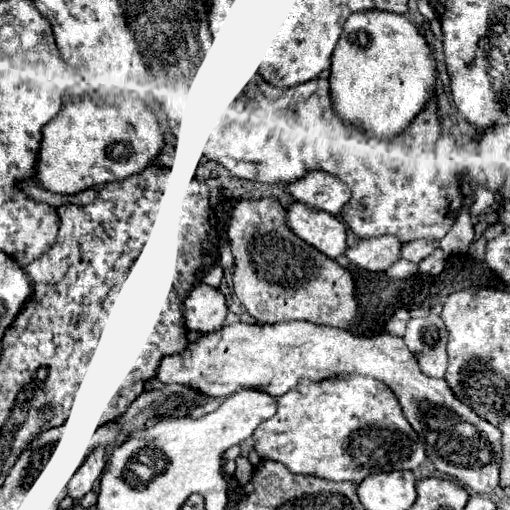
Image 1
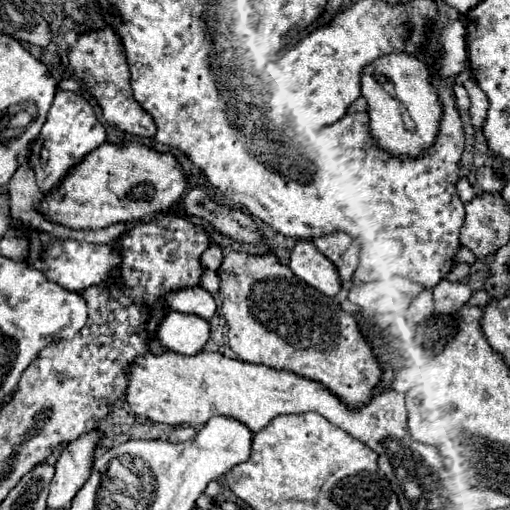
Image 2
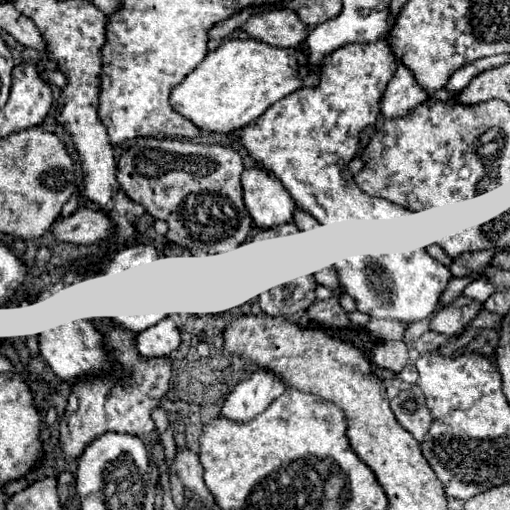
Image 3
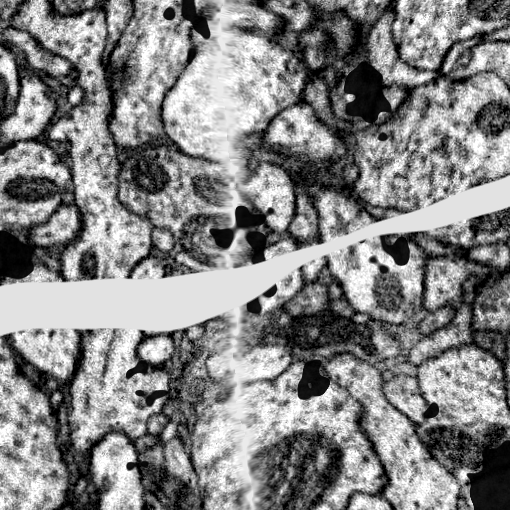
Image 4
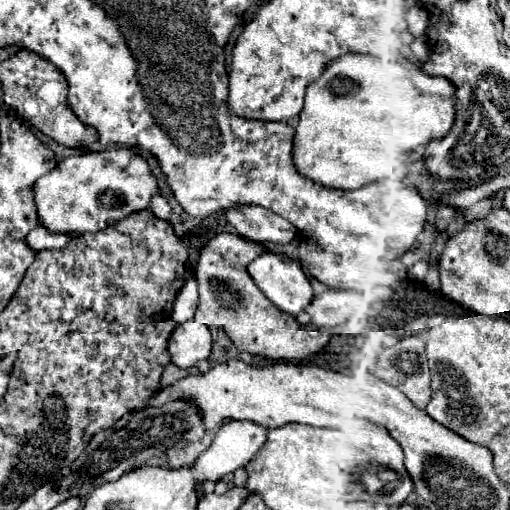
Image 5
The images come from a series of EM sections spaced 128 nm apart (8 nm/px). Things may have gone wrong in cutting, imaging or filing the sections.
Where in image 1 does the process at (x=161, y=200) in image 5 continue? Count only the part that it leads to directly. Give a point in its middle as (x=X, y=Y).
(x=168, y=158)

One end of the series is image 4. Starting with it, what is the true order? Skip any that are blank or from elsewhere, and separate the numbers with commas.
4, 3, 2, 1, 5

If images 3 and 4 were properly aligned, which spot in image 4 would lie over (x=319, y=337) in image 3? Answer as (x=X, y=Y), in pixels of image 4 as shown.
(x=318, y=327)

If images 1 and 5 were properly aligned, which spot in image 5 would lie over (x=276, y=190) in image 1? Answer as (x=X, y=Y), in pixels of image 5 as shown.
(x=237, y=233)

